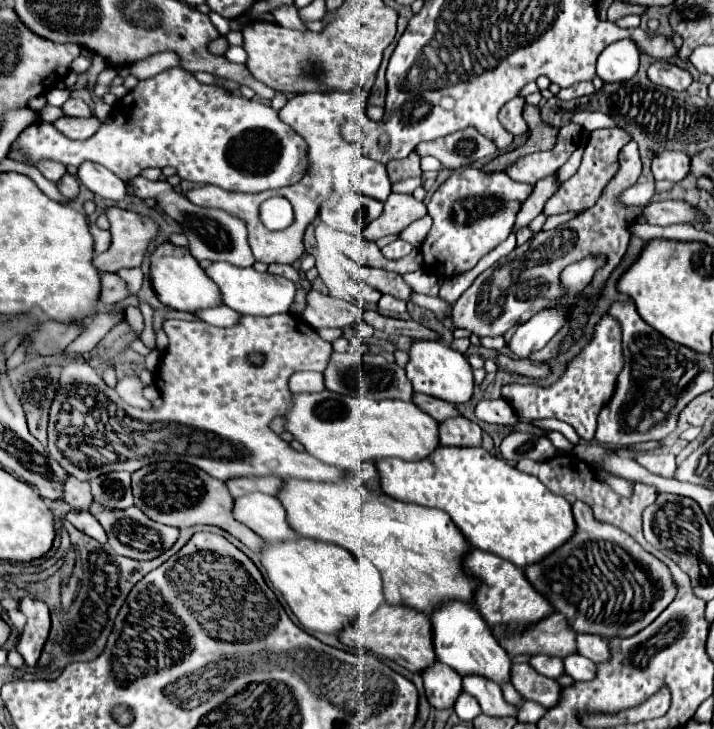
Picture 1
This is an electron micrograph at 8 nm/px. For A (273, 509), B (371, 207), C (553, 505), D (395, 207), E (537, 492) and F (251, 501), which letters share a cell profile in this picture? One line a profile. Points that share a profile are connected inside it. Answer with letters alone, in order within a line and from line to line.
A F
B
C E
D

